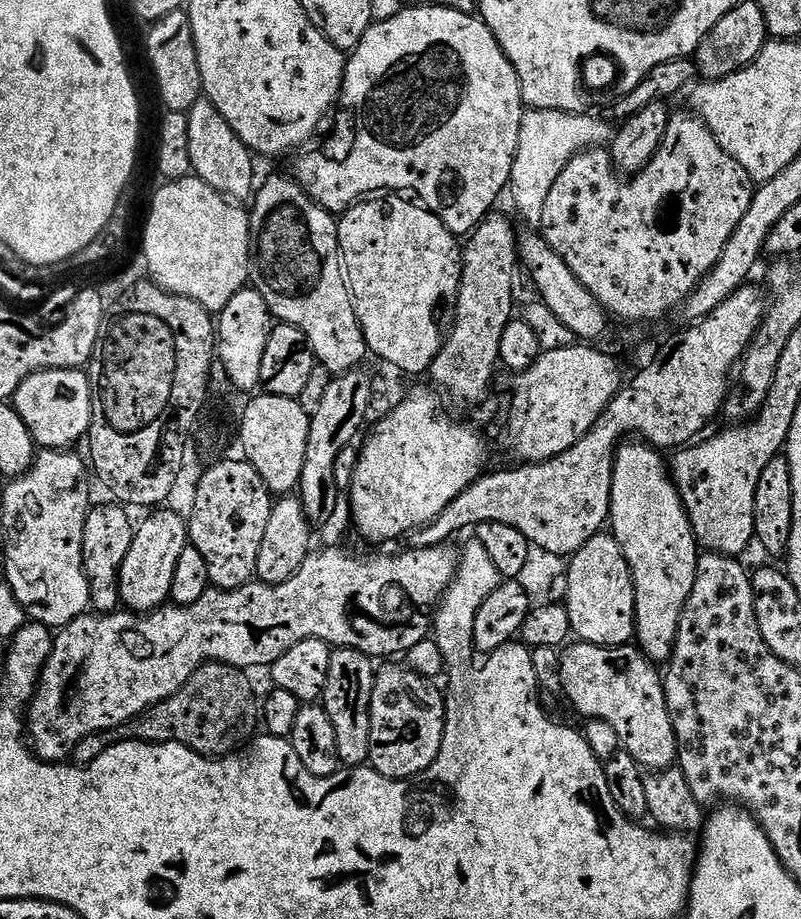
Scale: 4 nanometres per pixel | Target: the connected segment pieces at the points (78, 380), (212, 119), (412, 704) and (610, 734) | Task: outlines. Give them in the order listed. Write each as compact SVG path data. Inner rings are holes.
M63 367L32 374L36 380L28 380L28 384L22 382L24 392L14 393L14 405L20 421L26 425L28 433L41 449L71 449L71 444L87 437L88 429L93 425L94 393L87 371Z
M206 98L197 99L187 109L187 113L190 126L188 149L192 172L221 195L230 198L246 197L252 190L252 171L256 168L255 162L252 161L254 156L251 149L248 149L241 140L232 140L234 130L228 132L231 126L226 122L226 118L220 120L222 114L218 114L218 110Z
M392 662L381 663L384 665L375 669L375 679L370 684L373 732L368 759L380 776L407 780L419 776L438 758L447 705L445 697L437 696L435 683L429 677L421 676L411 667L388 663ZM410 730L413 737L404 734Z
M572 642L559 659L563 695L582 715L598 720L594 724L598 734L586 738L597 759L609 759L622 749L637 767L649 771L661 771L672 764L676 737L666 706L663 677L641 648L630 642L617 648Z

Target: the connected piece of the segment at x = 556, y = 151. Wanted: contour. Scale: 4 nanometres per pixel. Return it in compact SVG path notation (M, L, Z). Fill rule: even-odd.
M546 109L525 111L518 134L518 150L512 167L510 196L516 208L529 220L539 225L544 214L544 203L562 170L578 150L585 147L580 140L580 124L585 119L580 114L551 112Z

